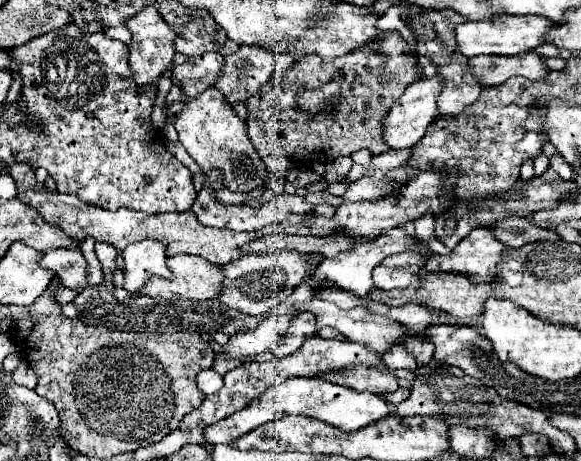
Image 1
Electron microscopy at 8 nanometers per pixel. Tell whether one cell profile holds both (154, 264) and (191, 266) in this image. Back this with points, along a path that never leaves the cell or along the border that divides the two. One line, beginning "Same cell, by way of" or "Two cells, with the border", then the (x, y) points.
Two cells, with the border (136, 292), (148, 278), (154, 276), (165, 279), (172, 278), (169, 259)

